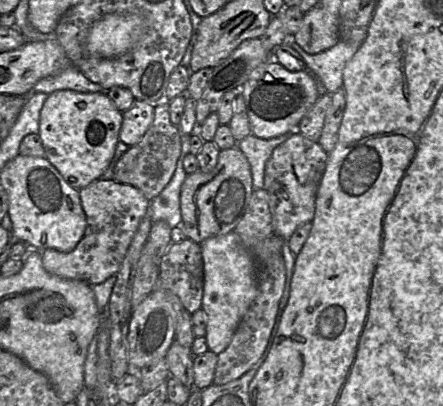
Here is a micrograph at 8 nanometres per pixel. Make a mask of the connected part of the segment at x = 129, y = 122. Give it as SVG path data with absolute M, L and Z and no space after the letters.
M140 100L122 112L119 140L128 147L137 144L150 127L154 118L154 106Z

